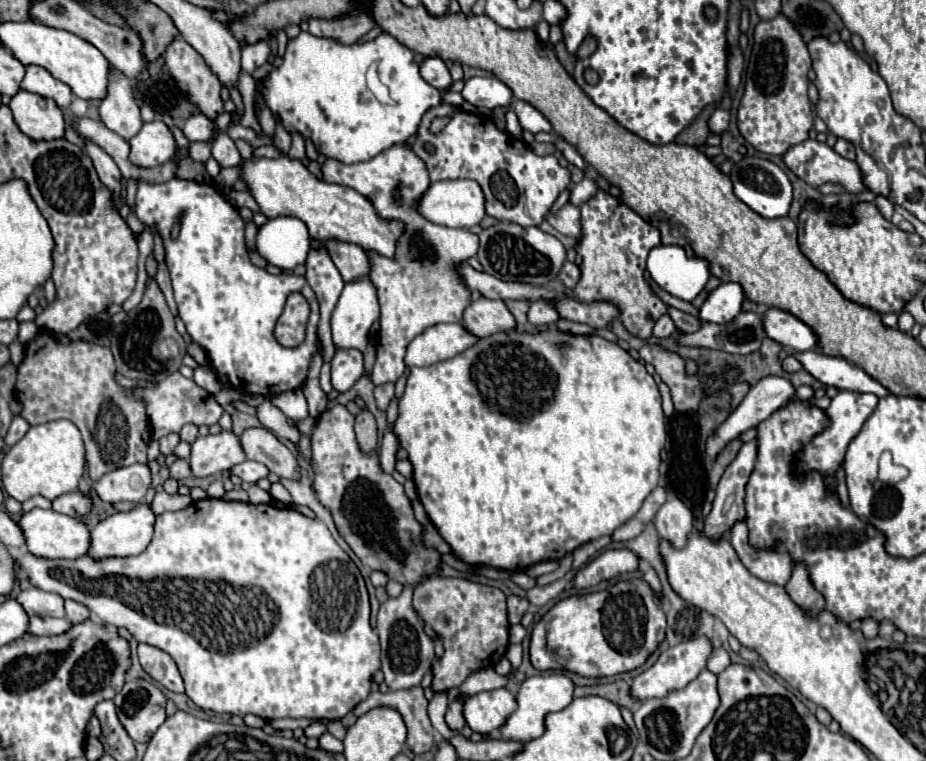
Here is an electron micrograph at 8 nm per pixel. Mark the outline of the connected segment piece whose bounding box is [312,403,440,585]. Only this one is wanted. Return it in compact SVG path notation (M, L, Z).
M334 403L328 411L322 413L322 419L318 419L318 425L312 433L312 467L314 467L314 489L318 495L318 501L330 509L334 523L342 535L342 539L350 545L350 549L358 555L358 559L370 567L384 571L390 579L402 583L402 585L418 585L422 583L440 563L440 553L426 549L420 541L422 525L416 523L412 505L408 497L404 495L404 487L396 483L390 475L382 473L380 459L376 453L364 455L358 449L356 437L354 437L354 415L346 409L346 405Z

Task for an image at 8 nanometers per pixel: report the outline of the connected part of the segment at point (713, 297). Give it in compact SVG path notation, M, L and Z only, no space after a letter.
M722 283L708 295L704 305L700 307L700 319L706 323L728 323L740 313L742 301L744 295L740 285Z

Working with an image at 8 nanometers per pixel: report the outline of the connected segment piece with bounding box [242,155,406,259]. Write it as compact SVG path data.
M286 155L278 159L248 159L242 163L242 177L246 179L252 197L268 219L298 217L308 227L310 237L316 241L326 243L336 239L354 243L364 251L374 251L382 257L394 259L394 249L406 225L400 219L382 219L374 205L358 191L320 181L302 165L302 161L288 159Z

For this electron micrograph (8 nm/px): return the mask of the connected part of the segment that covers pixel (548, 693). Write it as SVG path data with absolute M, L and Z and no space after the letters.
M538 675L538 677L528 677L522 681L518 693L516 693L518 709L508 715L506 723L500 727L500 739L504 741L530 741L534 737L542 735L544 729L544 717L552 711L564 709L572 701L572 681L566 675Z

